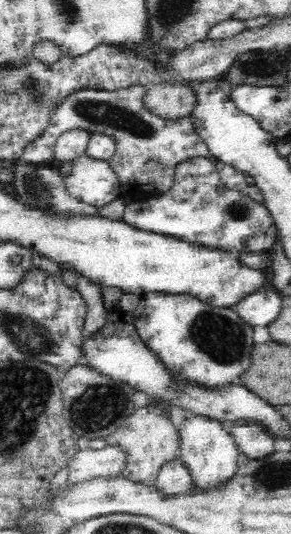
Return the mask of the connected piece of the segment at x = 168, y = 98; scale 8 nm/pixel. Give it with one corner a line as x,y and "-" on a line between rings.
159,81
141,92
143,106
165,119
188,116
195,105
195,94
181,83

